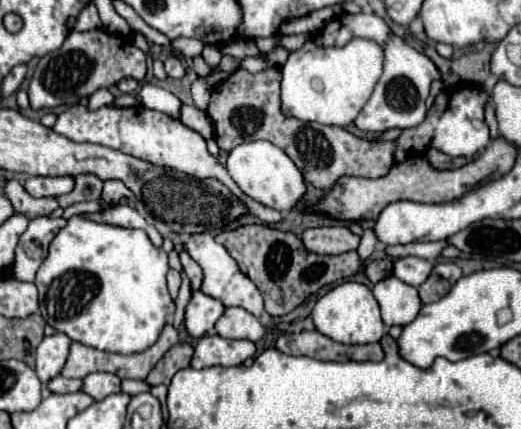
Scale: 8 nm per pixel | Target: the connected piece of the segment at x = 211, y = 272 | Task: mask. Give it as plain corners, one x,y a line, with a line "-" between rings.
211,233
191,235
189,241
185,243
185,249
201,265
201,269
205,273
205,279
203,279
203,285
201,285
203,293
209,293
211,297
221,299
225,307
243,307
243,309
247,309
255,317
263,315
263,297
261,297
259,289
253,285
253,281
249,281
249,277
245,277
237,269
237,263
229,257
229,253
225,251
225,247
219,245
213,239

